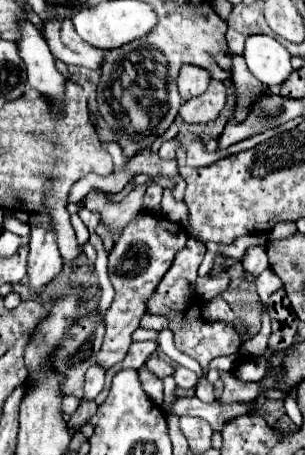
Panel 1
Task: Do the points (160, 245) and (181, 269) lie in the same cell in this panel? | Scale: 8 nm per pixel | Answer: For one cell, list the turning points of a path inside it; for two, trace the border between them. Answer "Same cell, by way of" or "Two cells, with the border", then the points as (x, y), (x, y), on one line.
Two cells, with the border (158, 285), (160, 285), (160, 281), (162, 281), (168, 269), (172, 266), (176, 253), (179, 253), (180, 249), (186, 246), (189, 238)

